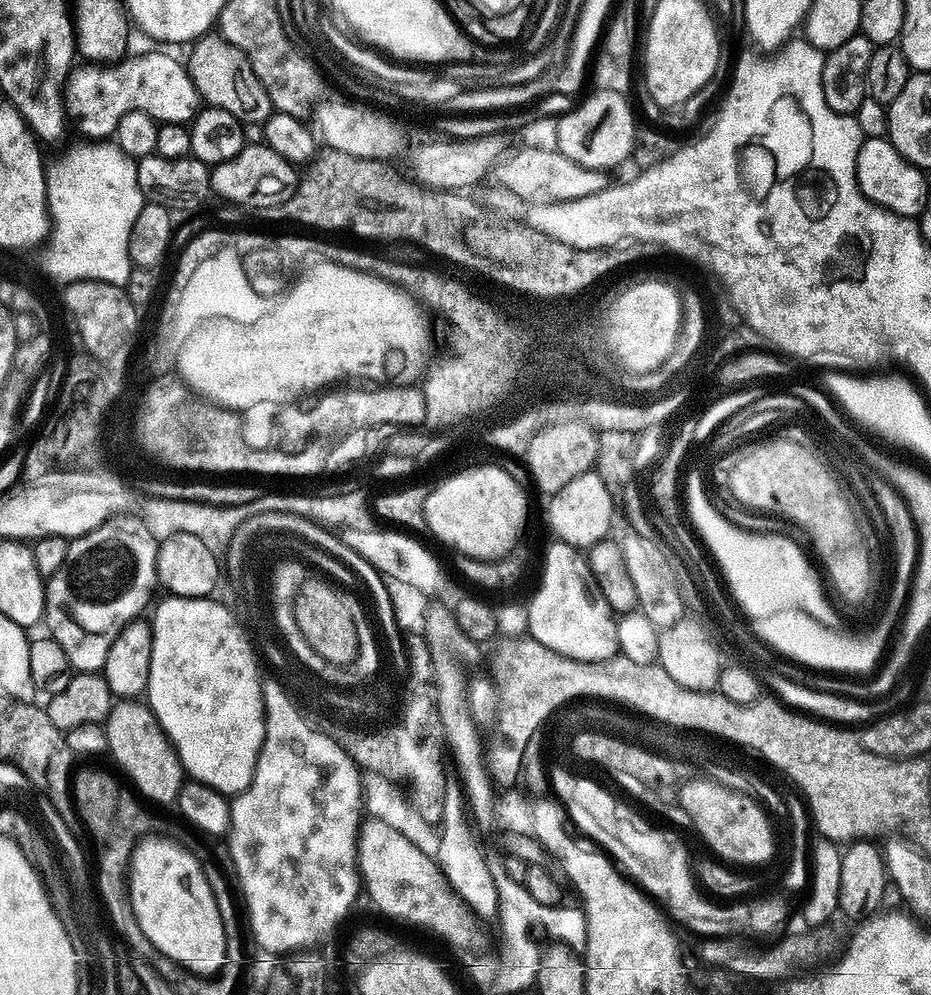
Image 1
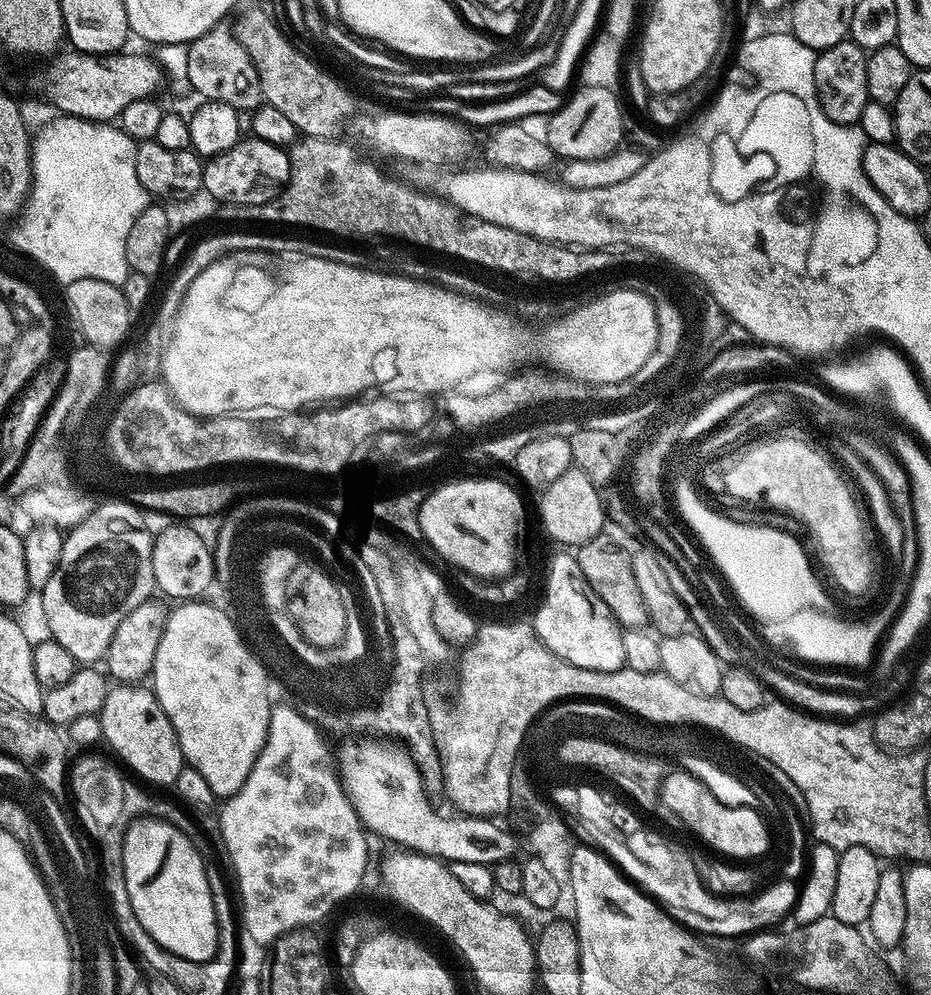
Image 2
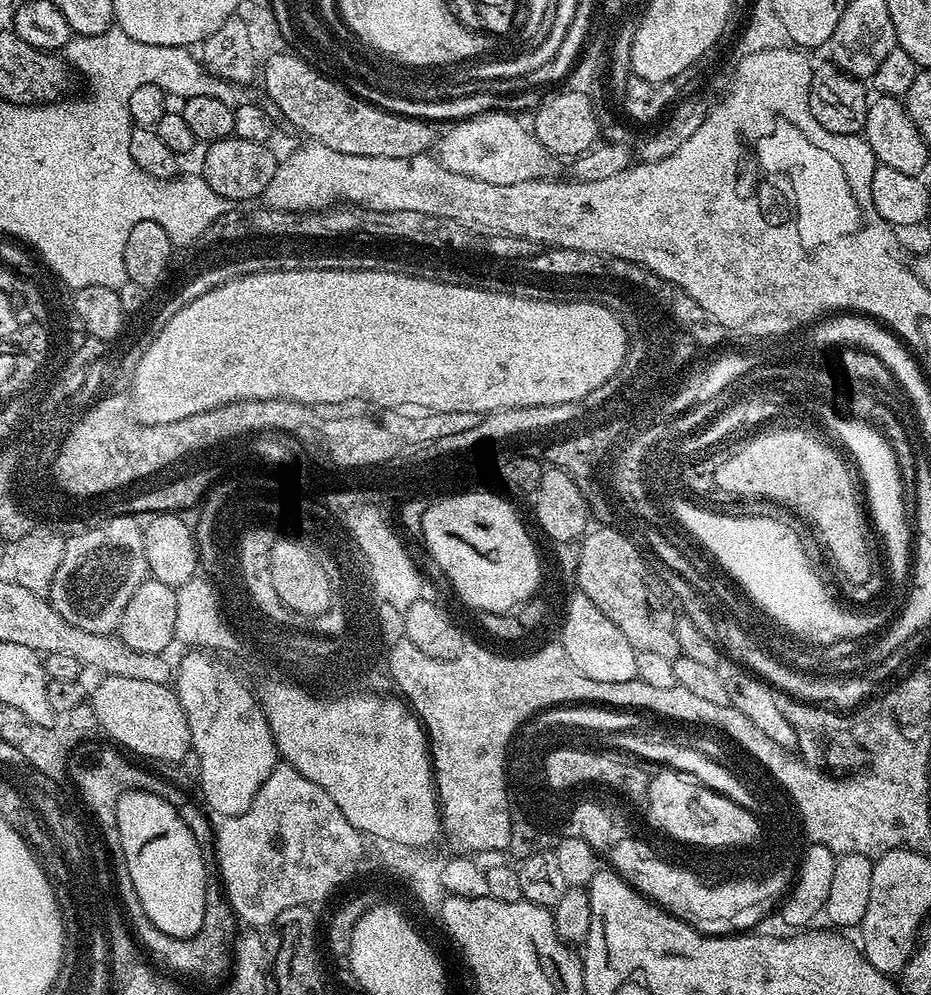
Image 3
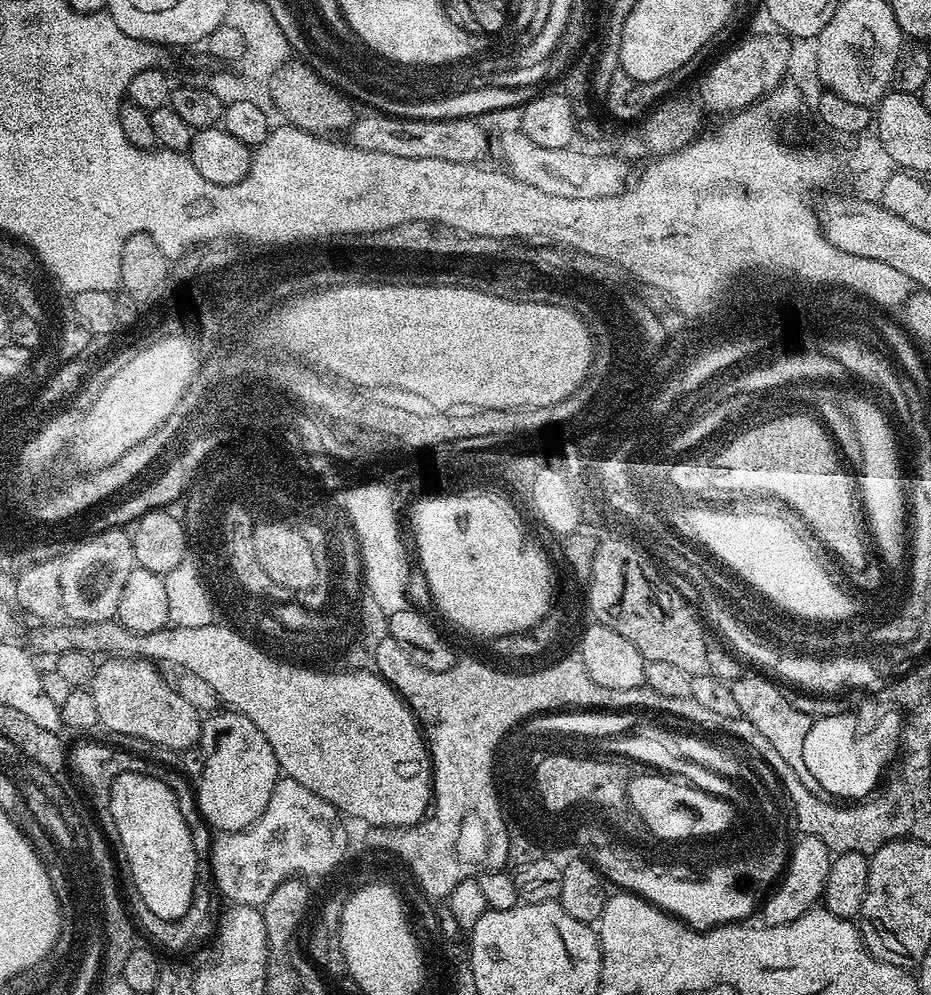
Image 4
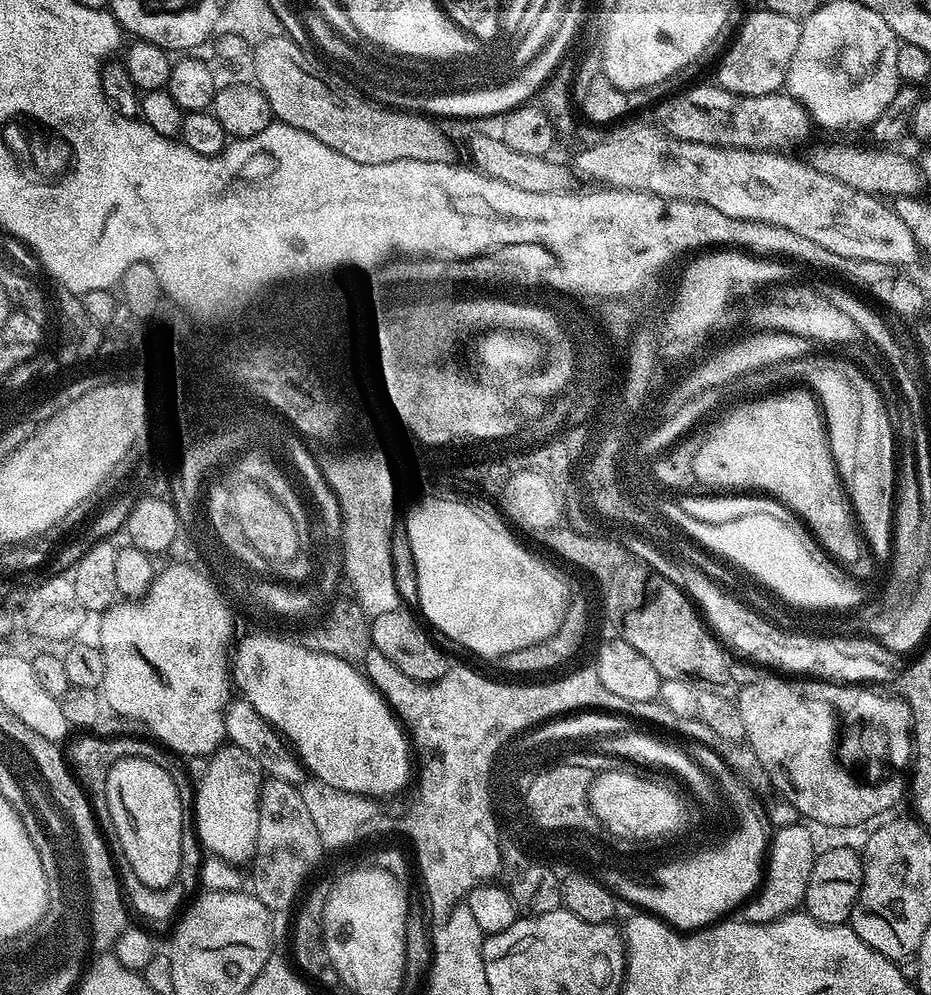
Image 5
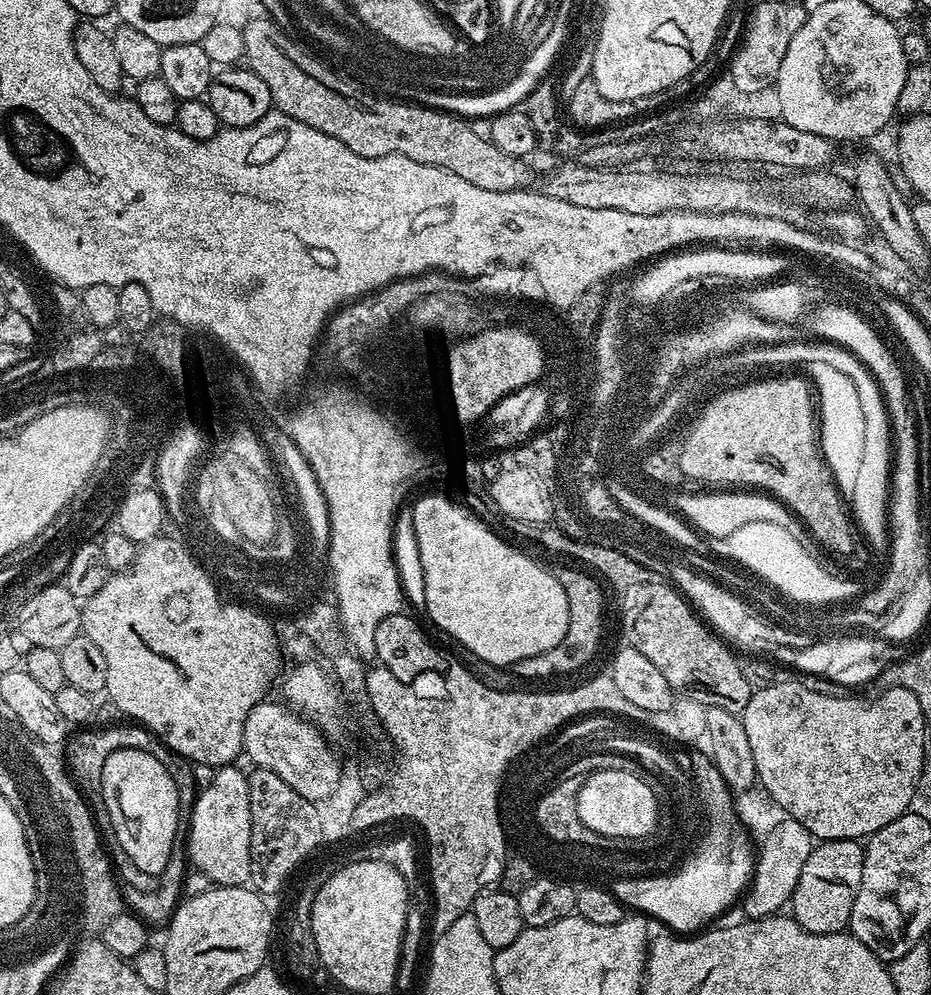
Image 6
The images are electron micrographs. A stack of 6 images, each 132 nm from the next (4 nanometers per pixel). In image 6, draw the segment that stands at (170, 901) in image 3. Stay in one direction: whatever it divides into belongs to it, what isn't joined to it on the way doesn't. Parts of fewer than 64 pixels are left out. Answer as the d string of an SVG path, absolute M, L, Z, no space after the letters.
M114 750L114 754L106 758L106 766L102 766L102 798L103 811L108 812L112 832L116 835L115 843L120 844L130 854L131 860L143 873L159 877L170 861L175 831L178 830L178 820L182 813L176 783L166 766L162 766L162 762L142 750Z

